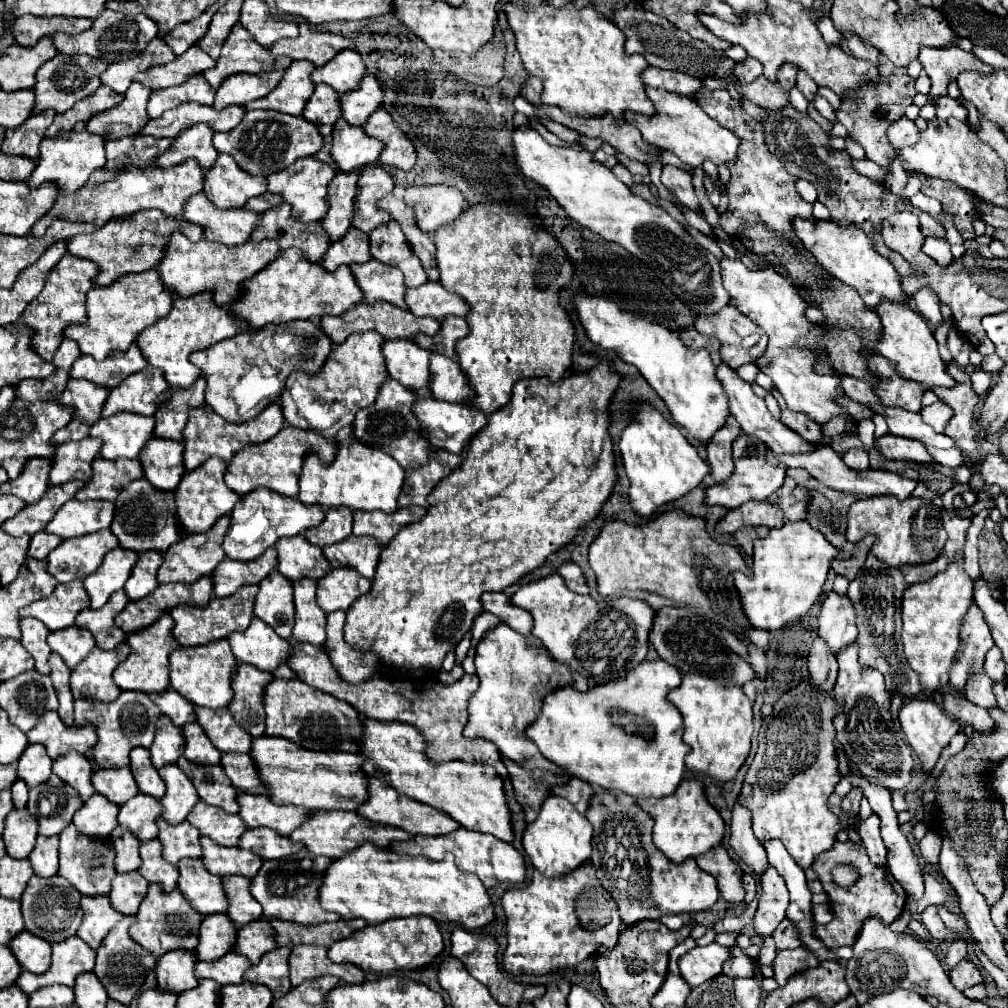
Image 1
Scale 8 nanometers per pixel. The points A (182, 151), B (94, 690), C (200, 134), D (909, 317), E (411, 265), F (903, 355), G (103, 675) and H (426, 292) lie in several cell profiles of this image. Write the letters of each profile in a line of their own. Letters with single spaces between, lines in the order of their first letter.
A C
B G
D F
E
H

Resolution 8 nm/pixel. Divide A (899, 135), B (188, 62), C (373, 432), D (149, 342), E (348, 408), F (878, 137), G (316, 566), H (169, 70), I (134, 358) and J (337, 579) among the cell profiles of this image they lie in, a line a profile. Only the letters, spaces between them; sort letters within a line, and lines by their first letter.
A
B H
C
D
E
F
G
I
J

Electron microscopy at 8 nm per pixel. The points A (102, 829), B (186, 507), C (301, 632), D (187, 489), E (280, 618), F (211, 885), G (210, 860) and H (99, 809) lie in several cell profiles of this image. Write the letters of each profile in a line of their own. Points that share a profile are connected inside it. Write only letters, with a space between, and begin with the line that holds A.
A H
B D
C
E
F
G

